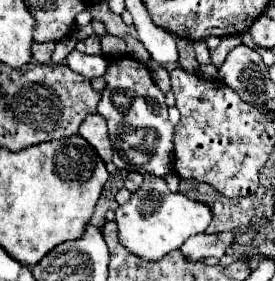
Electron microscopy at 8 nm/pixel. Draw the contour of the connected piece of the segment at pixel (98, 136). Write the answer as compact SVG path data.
M98 113L88 115L88 119L82 121L80 125L80 135L96 149L100 159L104 163L112 161L112 145L108 139L108 129L106 129L106 119Z

